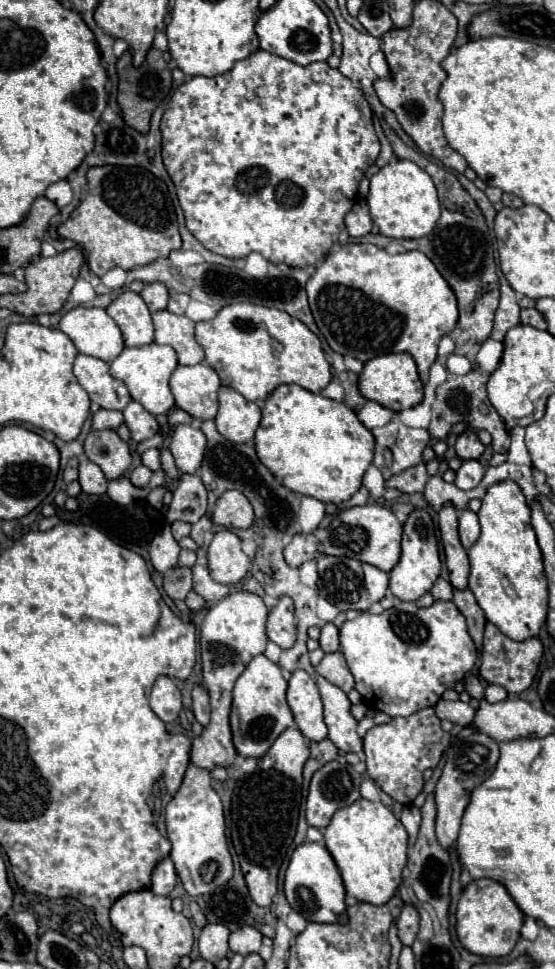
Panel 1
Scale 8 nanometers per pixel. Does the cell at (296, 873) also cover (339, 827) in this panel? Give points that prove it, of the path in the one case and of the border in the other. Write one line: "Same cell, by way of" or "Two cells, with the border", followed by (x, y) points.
Two cells, with the border (323, 842), (341, 872), (346, 896)

